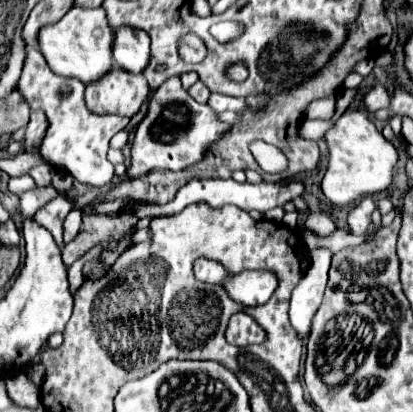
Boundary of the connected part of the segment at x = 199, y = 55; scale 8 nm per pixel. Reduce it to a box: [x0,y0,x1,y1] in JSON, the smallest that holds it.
[179,35,207,63]

